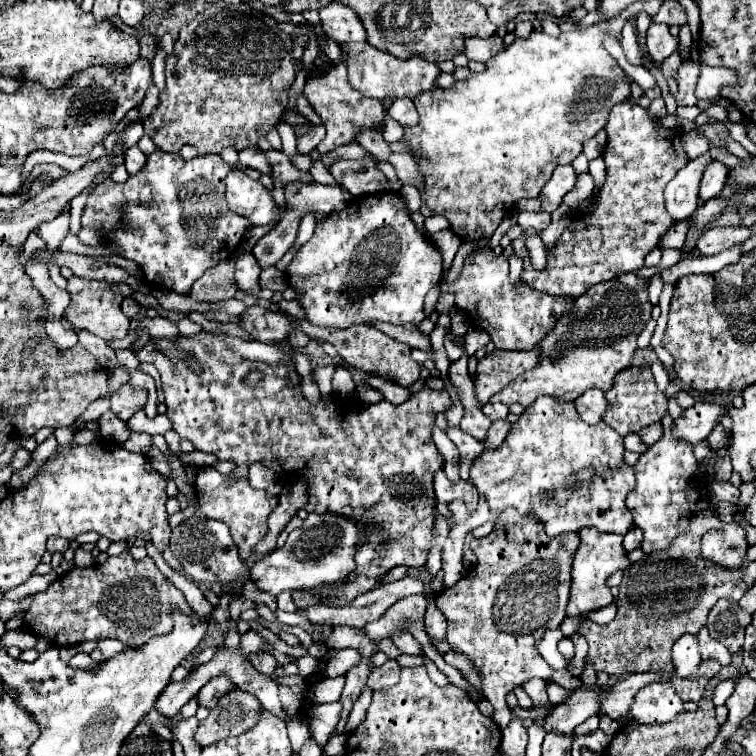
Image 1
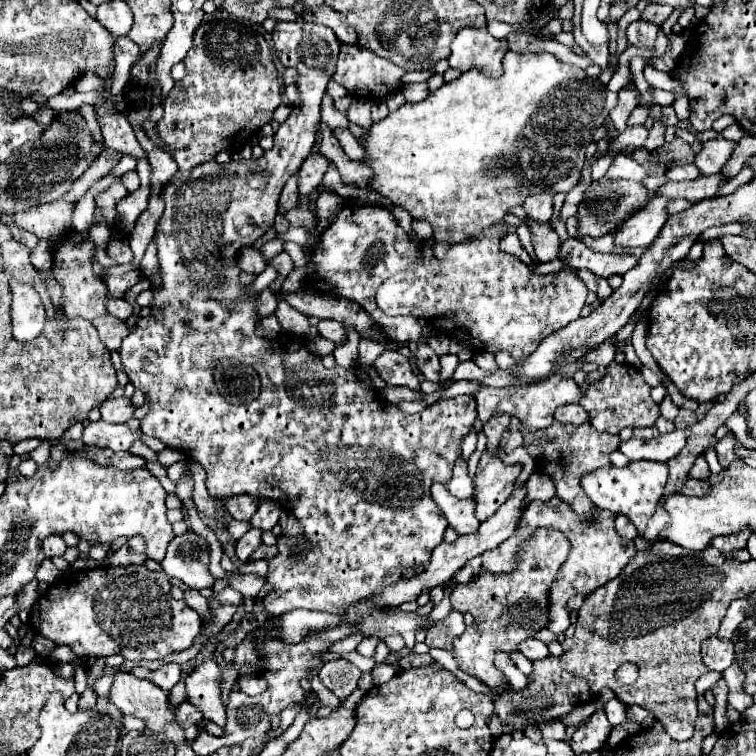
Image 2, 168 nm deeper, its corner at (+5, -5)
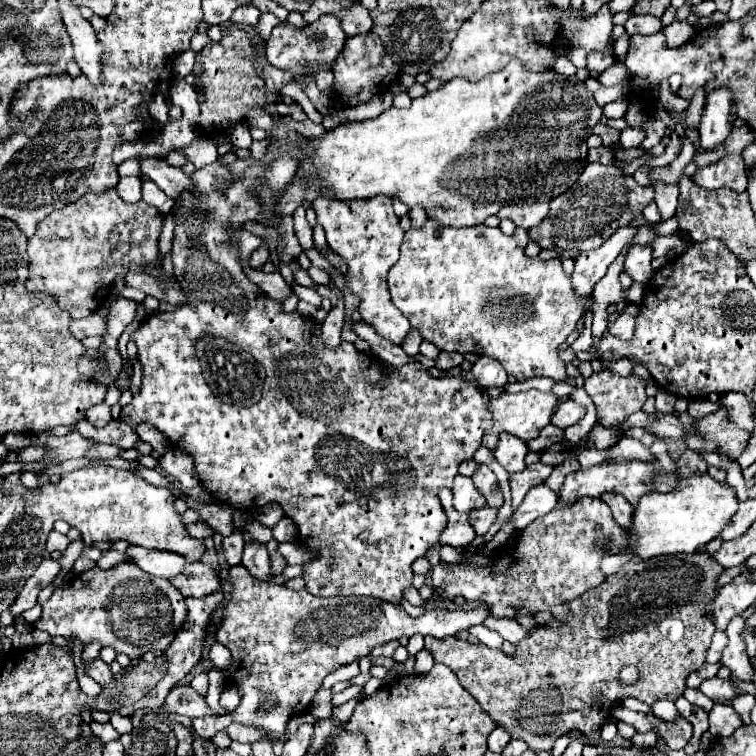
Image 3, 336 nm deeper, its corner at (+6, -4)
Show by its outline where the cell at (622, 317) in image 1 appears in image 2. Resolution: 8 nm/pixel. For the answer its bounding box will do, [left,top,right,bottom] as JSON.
[475,375,582,431]

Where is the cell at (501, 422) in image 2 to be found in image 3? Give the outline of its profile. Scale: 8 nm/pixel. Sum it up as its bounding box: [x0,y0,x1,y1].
[493,432,527,474]

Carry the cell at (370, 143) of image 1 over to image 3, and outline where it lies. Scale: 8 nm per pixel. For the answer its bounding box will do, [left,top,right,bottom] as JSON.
[315,70,333,92]

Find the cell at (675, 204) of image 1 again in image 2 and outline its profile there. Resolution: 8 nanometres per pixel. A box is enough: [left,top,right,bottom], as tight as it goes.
[614,197,670,247]

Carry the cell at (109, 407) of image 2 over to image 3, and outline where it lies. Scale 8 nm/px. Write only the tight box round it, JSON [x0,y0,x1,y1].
[87,404,113,428]

